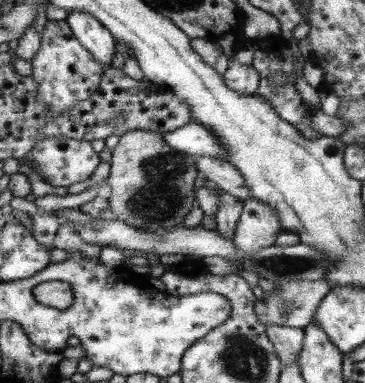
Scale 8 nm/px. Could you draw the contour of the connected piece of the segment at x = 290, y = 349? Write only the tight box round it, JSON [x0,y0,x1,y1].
[265,324,303,367]

